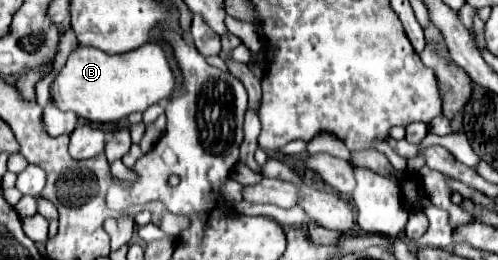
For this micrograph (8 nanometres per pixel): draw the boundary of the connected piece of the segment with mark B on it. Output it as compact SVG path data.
M149 42L117 56L105 54L99 48L79 46L51 84L51 98L61 110L71 110L89 122L107 124L121 122L133 112L145 112L149 106L169 100L173 86L175 76L167 62L165 48L159 42Z

